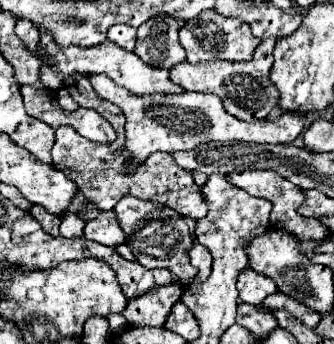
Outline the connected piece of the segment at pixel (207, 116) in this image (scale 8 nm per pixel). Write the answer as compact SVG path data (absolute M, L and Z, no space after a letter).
M103 74L89 76L91 86L95 88L97 96L117 104L123 114L127 116L127 152L131 154L129 164L139 166L145 164L147 156L153 152L179 152L179 150L193 150L199 144L209 142L261 142L261 144L291 144L305 128L305 114L299 112L283 112L275 120L255 120L245 122L231 116L219 96L215 94L197 94L185 92L183 96L131 96L125 88L119 88L111 78Z

